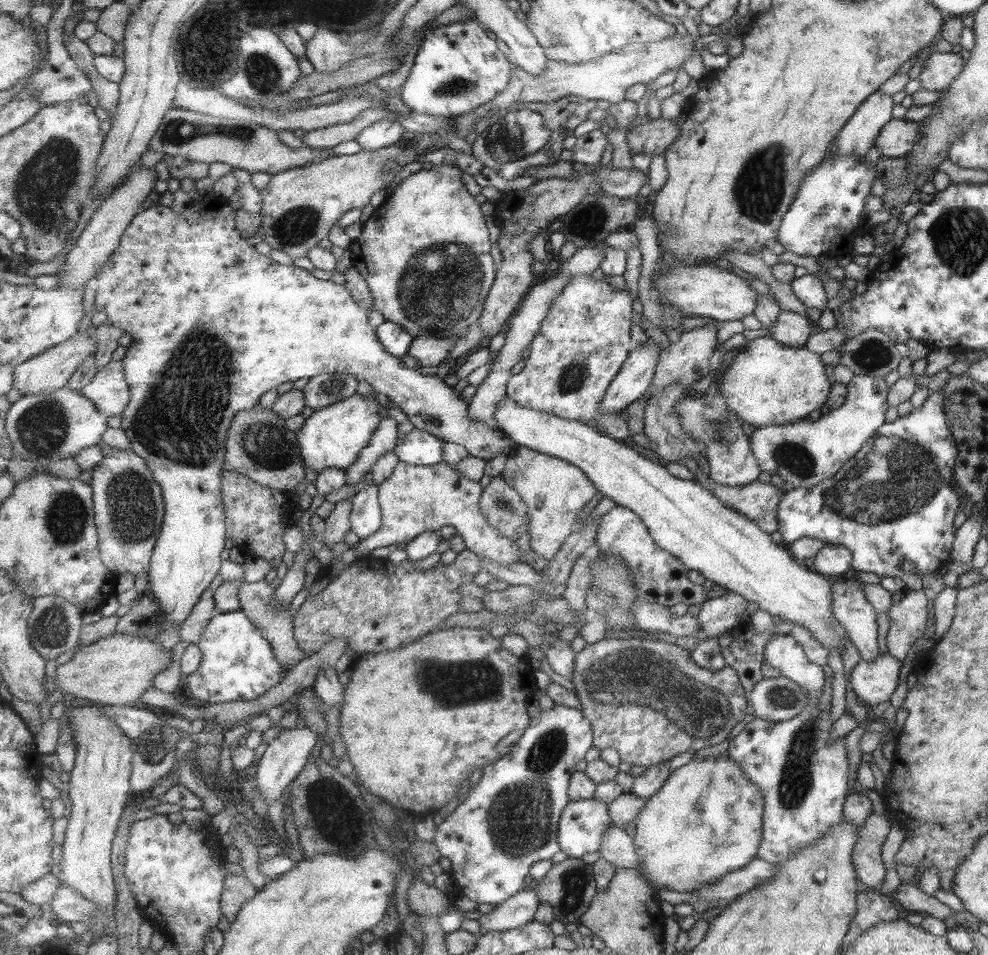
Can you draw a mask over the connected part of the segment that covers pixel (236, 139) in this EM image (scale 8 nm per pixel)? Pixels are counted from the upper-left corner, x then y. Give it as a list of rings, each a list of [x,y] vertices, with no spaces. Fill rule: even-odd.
[[[173,108],[167,111],[162,125],[150,142],[149,150],[164,152],[171,157],[181,155],[192,161],[207,164],[224,162],[235,169],[240,168],[249,173],[266,172],[272,175],[319,162],[334,155],[332,148],[313,149],[307,146],[291,148],[281,140],[279,133],[255,121],[227,119],[216,117],[214,114],[205,115]]]

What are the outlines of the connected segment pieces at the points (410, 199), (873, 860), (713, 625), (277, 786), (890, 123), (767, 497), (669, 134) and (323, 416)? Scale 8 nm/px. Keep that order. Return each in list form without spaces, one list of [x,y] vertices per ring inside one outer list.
[[[444,164],[443,166],[433,166],[431,170],[421,169],[405,179],[397,188],[390,191],[390,195],[385,202],[376,209],[376,214],[371,216],[364,223],[363,234],[353,240],[349,250],[351,251],[353,264],[358,265],[359,272],[367,280],[371,295],[375,299],[375,304],[370,310],[379,310],[386,321],[397,323],[407,328],[407,331],[418,338],[425,335],[435,335],[441,339],[460,339],[469,332],[469,326],[478,323],[486,310],[487,298],[493,289],[498,276],[499,267],[493,262],[491,256],[491,236],[489,236],[489,224],[487,217],[481,212],[481,204],[473,198],[473,195],[467,190],[462,179],[463,170],[456,164]]]
[[[872,813],[858,827],[858,840],[851,853],[855,877],[861,884],[874,890],[882,884],[885,875],[885,866],[879,856],[879,850],[888,832],[888,819]]]
[[[734,592],[713,597],[702,602],[696,619],[700,632],[696,636],[676,637],[675,645],[689,651],[699,640],[710,636],[727,636],[727,631],[739,624],[738,616],[744,612],[747,600]]]
[[[299,724],[295,729],[277,733],[277,737],[268,744],[265,754],[257,764],[256,781],[258,790],[265,798],[266,803],[283,802],[288,789],[307,768],[307,760],[320,741],[319,733],[313,729]]]
[[[902,119],[888,120],[874,136],[874,147],[879,151],[880,157],[899,158],[914,147],[920,128],[919,122]]]
[[[686,460],[683,462],[683,466],[695,476],[695,482],[713,493],[723,504],[726,504],[729,508],[734,508],[739,514],[747,517],[747,520],[754,521],[763,532],[767,532],[767,535],[770,535],[778,527],[777,506],[784,493],[778,491],[771,483],[761,483],[755,480],[753,483],[743,486],[725,486],[713,482],[706,473],[699,470],[693,460]]]
[[[657,118],[643,122],[628,132],[628,143],[632,152],[647,154],[652,158],[663,154],[678,136],[676,120]]]
[[[374,395],[373,397],[363,397],[363,396],[351,396],[347,398],[347,400],[343,400],[342,402],[333,404],[329,407],[317,410],[312,413],[312,415],[305,421],[305,424],[300,428],[298,431],[298,439],[299,439],[299,446],[300,446],[300,453],[304,462],[305,468],[312,468],[317,473],[321,470],[325,470],[326,468],[341,468],[341,469],[348,469],[352,464],[355,464],[355,461],[359,458],[359,453],[369,446],[371,437],[375,434],[376,428],[379,426],[381,422],[381,417],[379,417],[379,412],[377,411],[381,407],[378,405],[377,401],[375,401]]]

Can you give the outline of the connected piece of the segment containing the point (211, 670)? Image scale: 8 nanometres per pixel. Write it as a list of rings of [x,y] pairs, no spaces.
[[[241,610],[217,614],[211,619],[199,642],[204,654],[197,672],[185,676],[185,695],[203,705],[250,701],[263,696],[285,677],[282,664],[275,656],[268,638],[261,636]]]

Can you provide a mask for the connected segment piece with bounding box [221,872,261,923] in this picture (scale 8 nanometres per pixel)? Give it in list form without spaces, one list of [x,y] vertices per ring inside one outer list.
[[[244,872],[229,874],[222,892],[222,913],[234,923],[242,912],[243,905],[255,898],[260,891]]]

